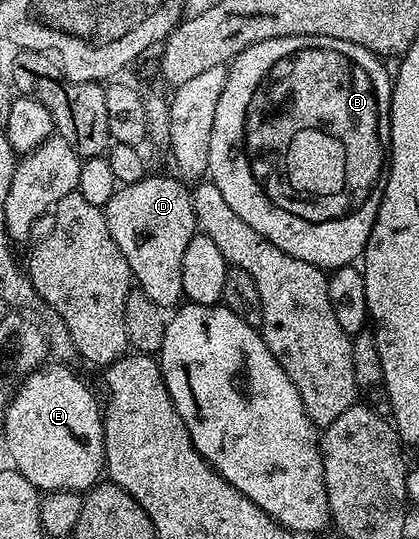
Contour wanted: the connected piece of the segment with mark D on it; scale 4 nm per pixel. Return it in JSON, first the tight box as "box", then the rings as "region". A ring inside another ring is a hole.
{"box":[102,176,198,310],"region":[[[151,176],[117,187],[102,211],[110,236],[126,258],[137,287],[166,310],[183,297],[181,260],[198,225],[189,187],[174,176]]]}

